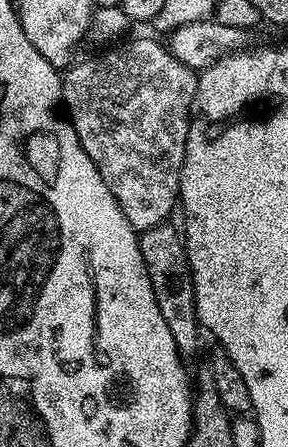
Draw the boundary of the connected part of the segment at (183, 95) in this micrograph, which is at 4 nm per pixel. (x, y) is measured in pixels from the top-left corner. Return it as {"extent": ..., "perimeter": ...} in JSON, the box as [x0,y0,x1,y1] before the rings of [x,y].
{"extent":[61,38,197,232],"perimeter":[[[133,38],[130,42],[124,42],[102,49],[105,51],[95,55],[94,58],[85,58],[82,62],[80,60],[74,61],[64,71],[61,80],[61,102],[63,110],[65,106],[64,113],[67,115],[69,125],[73,127],[75,136],[79,136],[79,144],[83,144],[83,152],[87,152],[87,156],[91,156],[91,160],[95,164],[95,168],[99,168],[99,176],[103,176],[103,184],[107,184],[107,188],[111,188],[111,196],[115,196],[119,208],[123,208],[123,216],[127,216],[133,229],[140,232],[166,221],[170,217],[169,213],[175,210],[178,205],[181,169],[183,168],[183,156],[189,131],[189,109],[193,106],[193,97],[197,91],[197,74],[190,66],[179,61],[169,50],[168,45],[161,43],[160,46],[153,38]]]}

